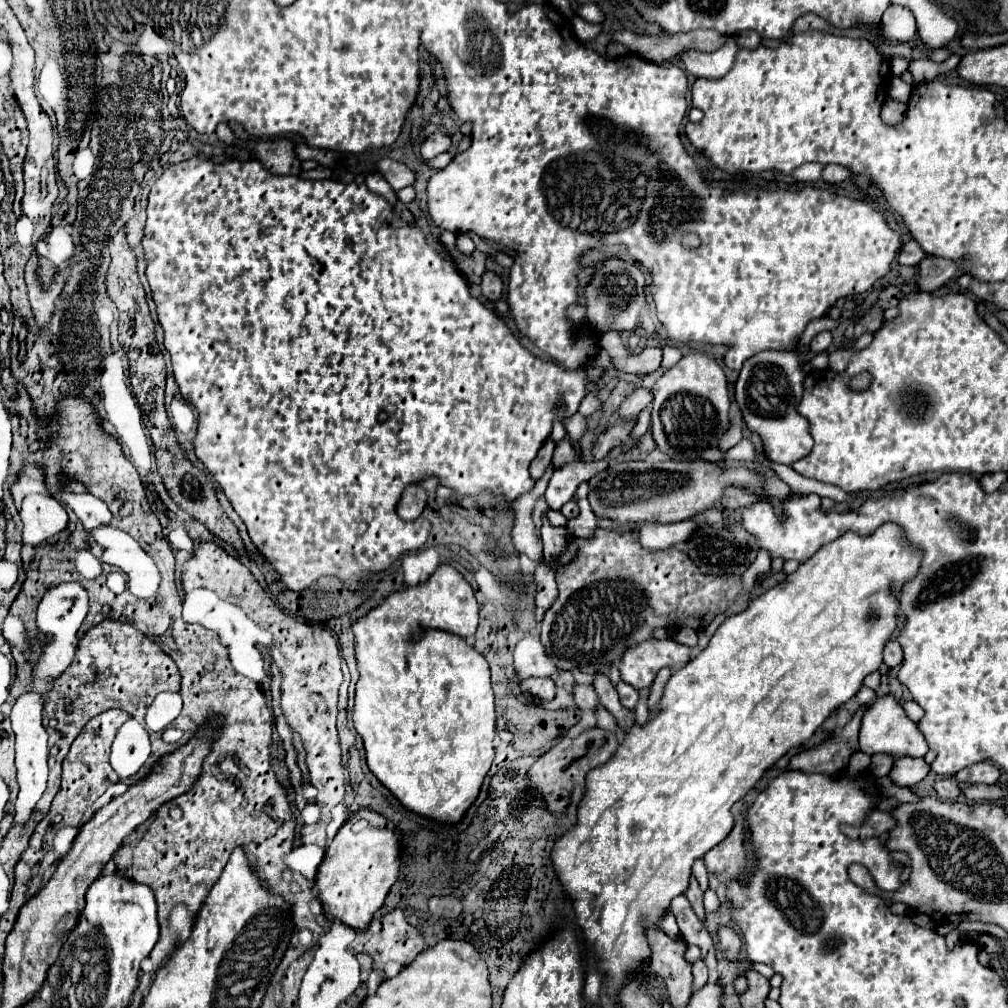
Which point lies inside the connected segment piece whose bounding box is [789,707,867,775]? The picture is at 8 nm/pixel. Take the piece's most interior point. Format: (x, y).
(831, 757)

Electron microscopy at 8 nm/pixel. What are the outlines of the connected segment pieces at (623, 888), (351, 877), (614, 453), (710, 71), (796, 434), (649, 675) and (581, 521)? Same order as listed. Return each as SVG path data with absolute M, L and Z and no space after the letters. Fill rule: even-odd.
M893 523L881 525L875 533L867 535L867 537L863 537L855 531L853 533L847 531L839 539L823 545L809 561L801 563L795 573L787 575L787 579L783 583L775 585L773 589L767 589L763 595L753 599L751 605L743 613L737 613L737 615L731 615L729 619L725 619L723 625L717 629L717 633L711 637L709 645L695 659L691 659L685 667L677 669L671 675L671 679L665 685L659 711L649 713L651 717L649 717L647 725L639 727L635 723L633 729L623 737L623 743L619 745L615 757L609 763L595 767L587 775L587 793L585 793L583 801L579 803L577 825L555 843L555 847L551 851L551 859L553 859L553 867L555 867L559 881L563 883L565 891L575 901L573 907L575 907L577 923L583 929L587 943L593 947L595 959L599 959L601 971L605 975L613 977L613 987L611 987L613 995L621 989L625 977L629 973L633 973L635 969L639 969L639 963L643 963L651 955L647 937L645 937L645 931L641 925L641 917L645 915L647 921L651 921L651 925L659 921L659 917L669 909L671 899L675 895L685 893L685 889L689 885L687 881L691 875L693 861L697 857L703 857L711 847L715 847L719 841L723 841L729 835L729 831L733 827L731 807L747 795L747 791L761 779L765 769L769 769L777 759L781 759L791 747L799 747L807 739L811 739L811 735L817 731L817 727L837 707L847 703L861 689L865 675L869 675L881 667L883 647L889 641L889 637L893 635L893 631L897 629L899 593L903 589L903 583L911 581L919 573L921 557L923 557L923 549L915 547L913 543L907 543L905 531Z
M359 809L357 813L353 813L347 823L337 831L335 839L331 841L331 845L325 851L325 859L319 867L317 873L317 887L319 887L319 901L323 903L323 907L329 907L329 913L337 919L341 919L343 923L347 923L353 929L365 929L369 925L369 921L373 919L373 915L381 909L389 889L393 887L393 883L399 877L399 869L401 869L401 845L399 845L399 837L395 833L395 825L385 819L381 813L373 811L373 809Z
M616 447L601 461L593 461L593 463L579 461L579 463L567 463L567 465L559 467L553 473L553 477L549 481L549 487L547 487L547 493L545 493L549 509L559 511L567 501L573 499L575 489L581 481L587 481L587 479L591 479L591 475L603 471L611 461L622 453L622 448Z
M731 37L719 51L715 53L703 53L703 51L687 51L681 55L685 67L695 77L707 77L707 79L719 79L727 75L735 63L735 57L739 53L739 47L735 39Z
M759 351L749 357L735 383L735 401L741 407L743 421L751 433L757 433L763 443L763 451L775 463L791 465L797 459L809 455L813 439L809 423L797 411L799 399L803 399L805 369L799 353L795 351Z
M655 639L645 641L639 647L631 647L625 651L619 671L621 679L635 687L637 691L651 687L657 673L663 667L685 665L691 659L691 647L681 645L675 639Z
M577 499L577 505L579 505L579 515L575 519L569 519L567 527L575 537L591 537L593 531L597 529L595 513L591 511L587 499Z

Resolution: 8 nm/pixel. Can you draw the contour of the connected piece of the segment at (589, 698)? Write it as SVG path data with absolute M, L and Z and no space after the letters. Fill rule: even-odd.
M575 685L573 695L575 695L575 699L577 699L577 703L579 703L579 707L581 707L581 709L595 711L595 709L597 709L597 705L599 705L599 699L597 699L597 695L595 695L595 691L593 691L593 689L591 689L591 691L587 691L587 689L589 689L589 687Z

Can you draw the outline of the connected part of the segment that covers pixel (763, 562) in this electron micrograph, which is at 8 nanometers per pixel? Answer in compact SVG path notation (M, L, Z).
M759 549L755 563L753 563L753 565L745 571L745 575L743 575L743 585L745 585L745 587L753 587L755 577L757 577L759 573L767 573L769 569L771 569L771 555L769 555L767 549Z

